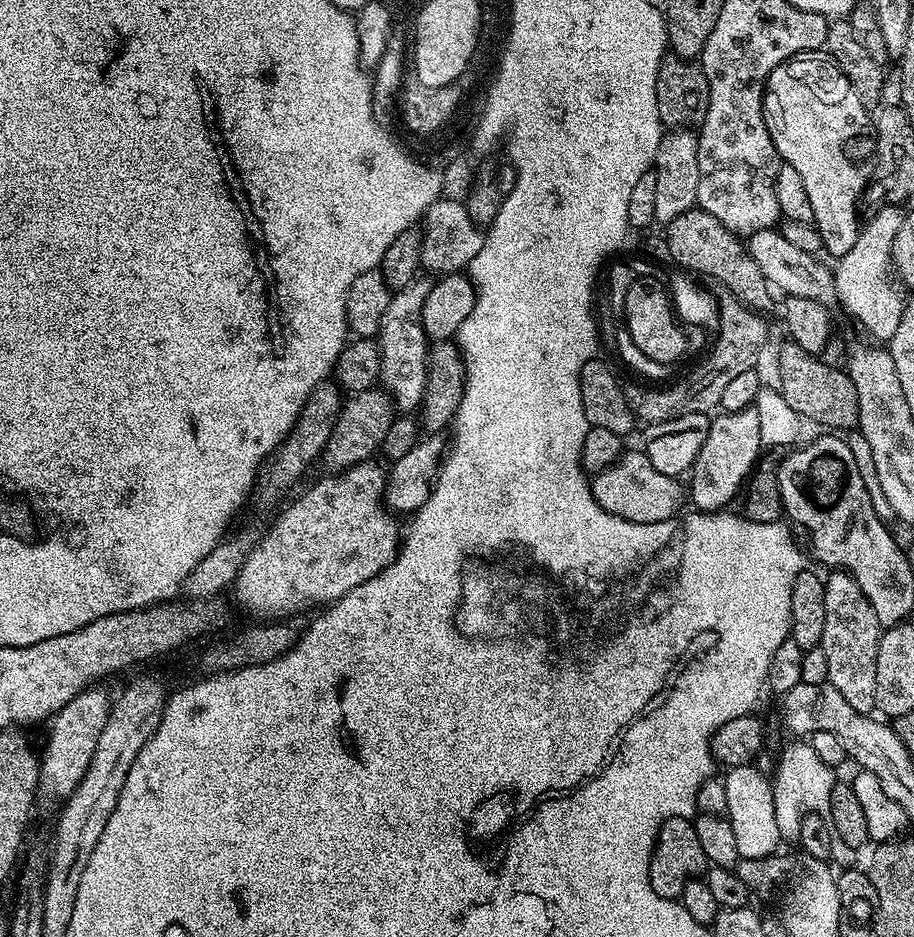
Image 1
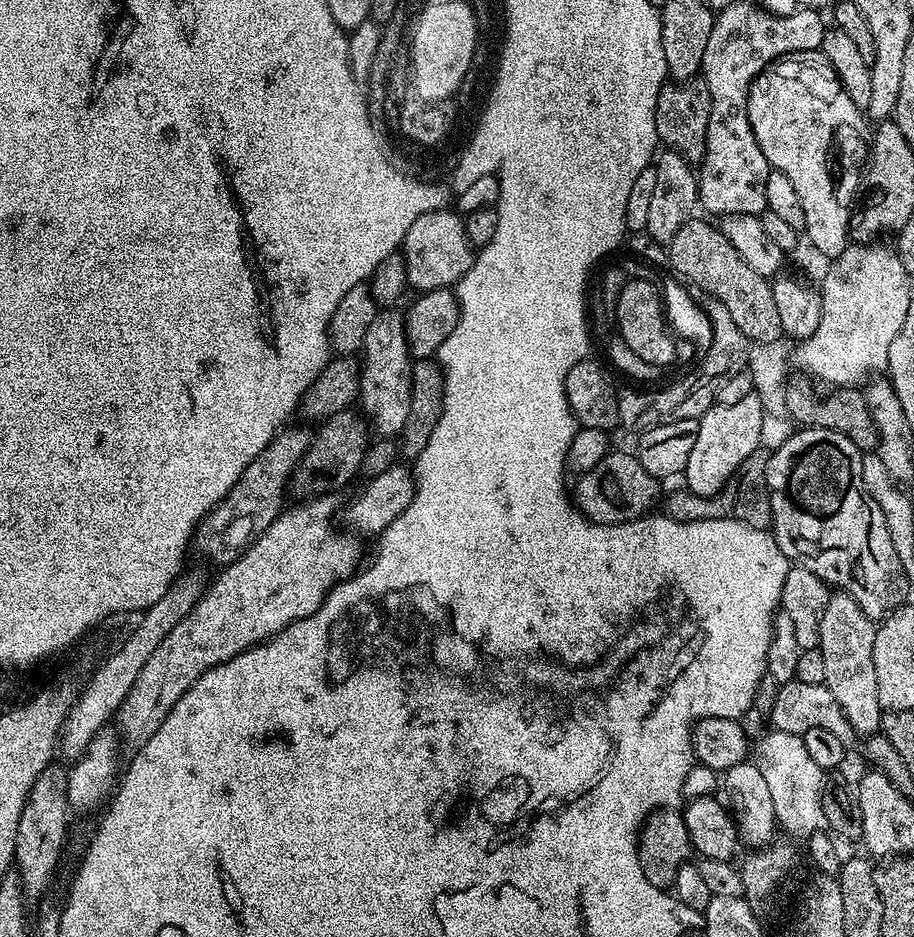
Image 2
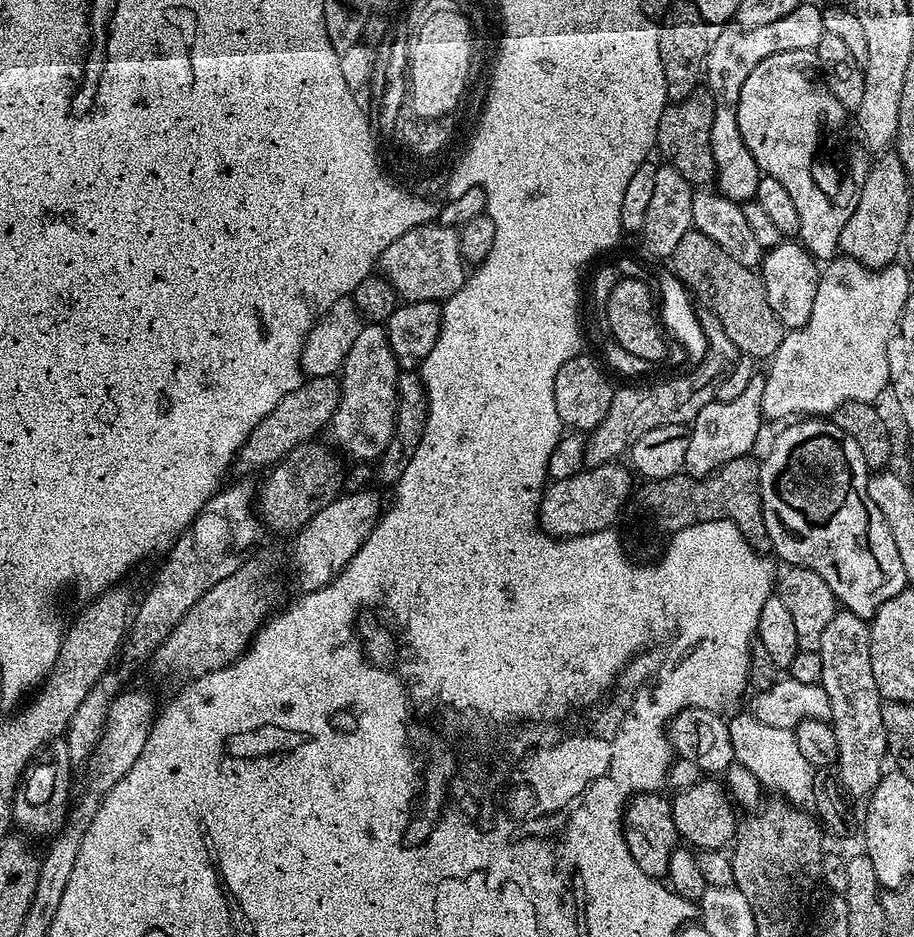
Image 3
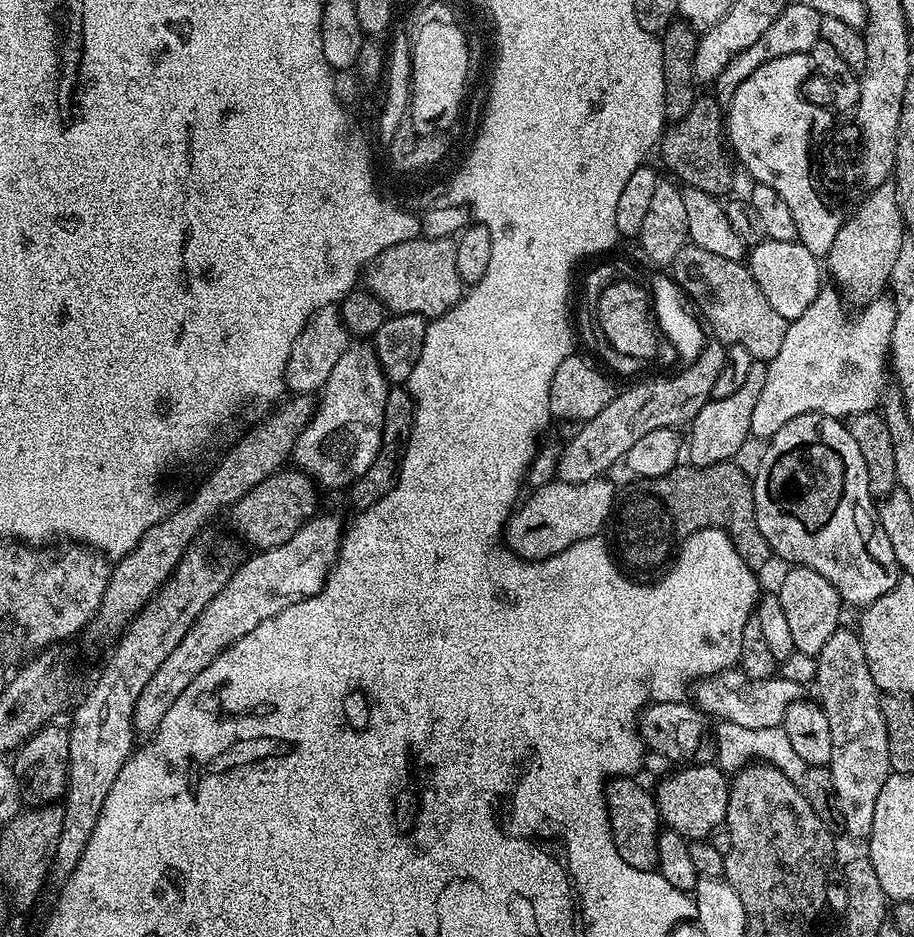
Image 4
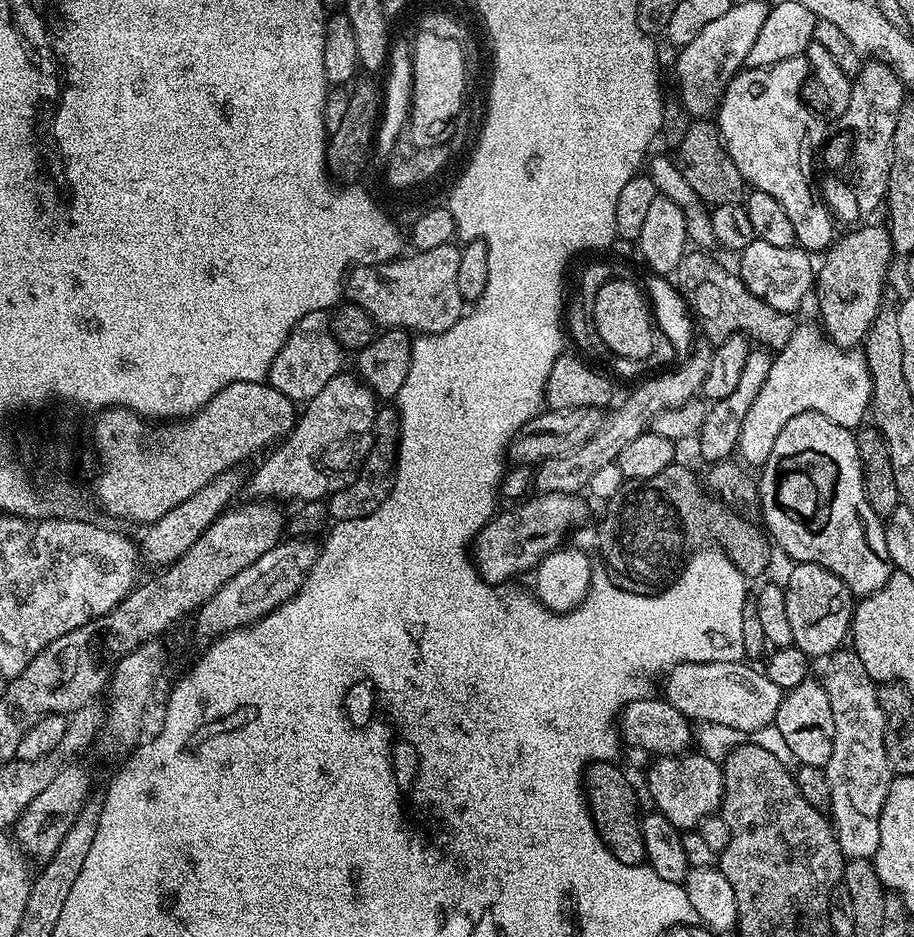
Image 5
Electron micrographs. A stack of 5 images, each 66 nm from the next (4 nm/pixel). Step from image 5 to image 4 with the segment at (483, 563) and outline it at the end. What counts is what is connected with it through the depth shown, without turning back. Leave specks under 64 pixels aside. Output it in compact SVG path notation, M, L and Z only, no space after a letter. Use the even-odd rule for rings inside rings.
M608 478L577 484L553 479L550 484L529 491L528 501L526 496L509 516L504 525L503 543L509 552L523 560L545 560L547 556L556 556L574 546L574 542L600 536L609 523L617 495L617 485L612 485Z

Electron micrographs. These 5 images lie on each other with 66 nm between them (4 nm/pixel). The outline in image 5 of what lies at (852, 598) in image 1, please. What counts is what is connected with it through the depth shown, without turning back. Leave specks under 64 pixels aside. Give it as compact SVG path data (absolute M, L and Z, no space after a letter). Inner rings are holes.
M837 650L823 657L824 669L818 673L820 685L830 698L830 711L834 714L834 750L826 766L830 782L830 823L836 833L836 841L841 852L848 860L872 860L878 850L878 826L882 806L888 797L888 785L894 779L894 773L886 758L884 745L884 715L878 706L877 681L866 674L866 666L851 650Z

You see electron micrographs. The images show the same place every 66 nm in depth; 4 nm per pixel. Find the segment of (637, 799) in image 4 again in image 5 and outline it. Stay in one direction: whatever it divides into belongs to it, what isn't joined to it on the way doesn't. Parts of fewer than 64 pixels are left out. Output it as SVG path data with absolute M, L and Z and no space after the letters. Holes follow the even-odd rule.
M600 760L588 765L582 779L586 789L588 811L592 814L592 823L604 839L604 844L612 851L612 859L629 866L645 863L644 839L640 822L641 813L636 813L636 792L628 785L628 780L616 769L615 763Z

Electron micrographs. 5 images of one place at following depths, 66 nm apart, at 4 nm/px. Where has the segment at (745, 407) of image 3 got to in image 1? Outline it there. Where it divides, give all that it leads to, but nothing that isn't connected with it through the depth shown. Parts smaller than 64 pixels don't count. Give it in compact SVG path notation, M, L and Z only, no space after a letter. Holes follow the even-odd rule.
M755 406L737 412L724 412L708 426L706 442L698 450L698 458L692 464L692 488L690 484L690 504L698 512L715 514L729 507L732 499L741 495L746 481L762 455L759 438L759 416Z

